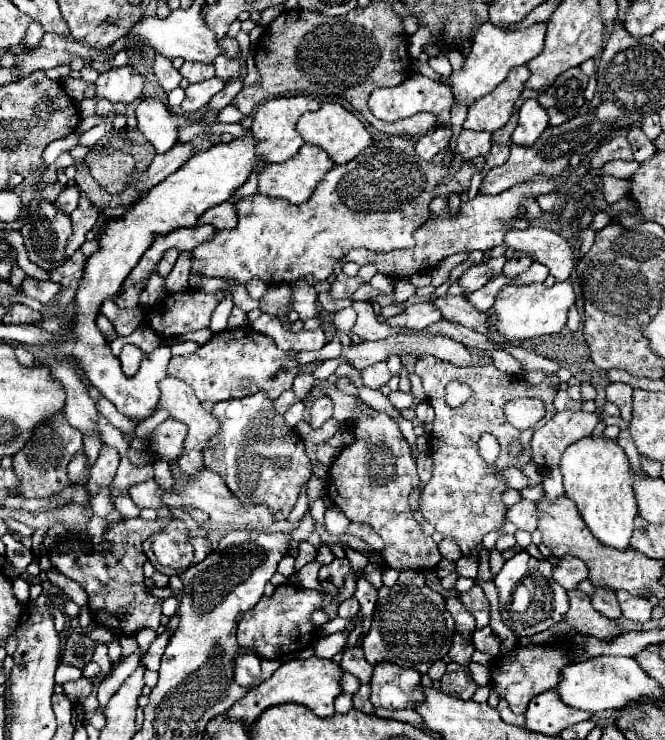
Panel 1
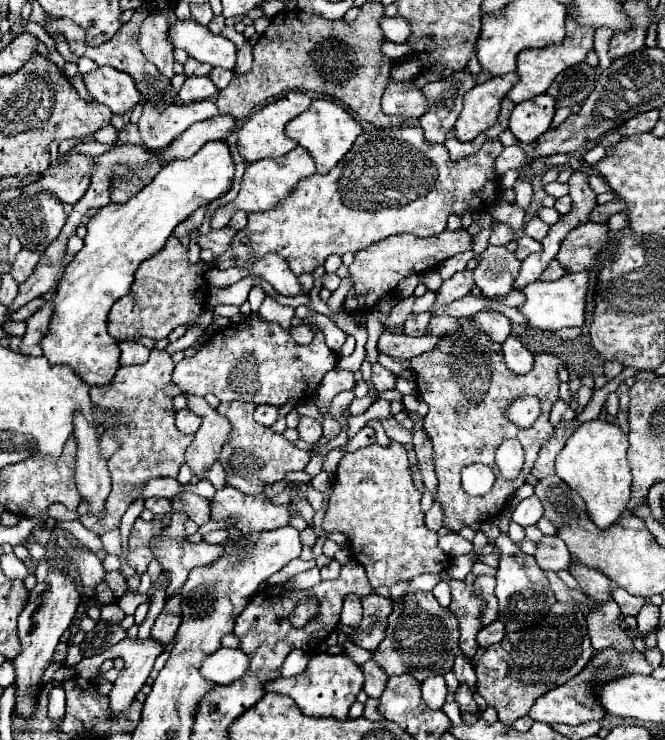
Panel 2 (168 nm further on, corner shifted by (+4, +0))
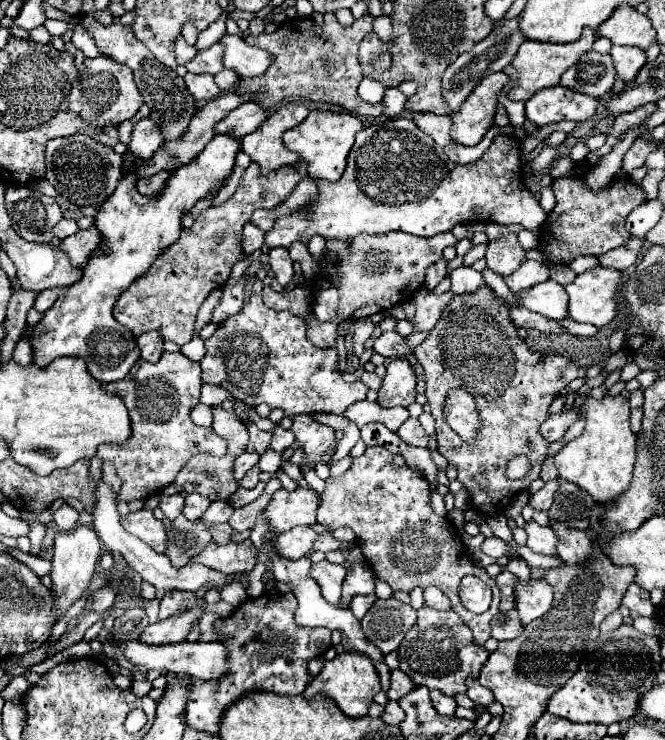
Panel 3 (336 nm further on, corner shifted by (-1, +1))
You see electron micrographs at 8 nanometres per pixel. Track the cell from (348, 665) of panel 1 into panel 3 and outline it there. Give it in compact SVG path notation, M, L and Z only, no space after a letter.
M391 670L391 690L387 692L387 696L393 700L393 702L399 702L399 698L407 692L411 692L411 688L419 688L417 682L413 682L405 672L401 670Z

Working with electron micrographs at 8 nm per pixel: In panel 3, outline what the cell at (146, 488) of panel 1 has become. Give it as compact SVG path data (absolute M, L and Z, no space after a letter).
M171 494L171 496L161 496L161 502L159 502L159 508L163 510L163 514L173 520L181 514L183 510L183 496L181 494Z

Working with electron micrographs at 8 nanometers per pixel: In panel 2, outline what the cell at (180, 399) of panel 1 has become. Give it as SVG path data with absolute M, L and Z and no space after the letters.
M186 393L186 399L188 409L202 419L202 425L194 435L194 441L186 449L186 463L190 465L194 475L202 479L202 471L218 459L218 453L228 439L230 423L216 409L212 409L204 401L204 397Z

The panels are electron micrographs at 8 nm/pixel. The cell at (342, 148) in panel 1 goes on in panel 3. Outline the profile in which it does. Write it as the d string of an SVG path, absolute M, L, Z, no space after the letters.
M313 110L309 116L295 126L293 130L287 130L283 134L283 144L291 148L291 152L299 154L301 160L307 162L307 172L311 178L325 178L325 180L339 180L339 176L345 170L347 164L347 154L355 142L355 134L363 130L363 124L357 116L353 114L333 114L333 112L323 112L323 110Z

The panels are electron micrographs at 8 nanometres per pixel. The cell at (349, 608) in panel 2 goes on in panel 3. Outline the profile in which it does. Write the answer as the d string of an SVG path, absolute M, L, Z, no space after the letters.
M375 594L355 596L355 598L351 600L351 610L353 610L355 618L357 618L357 620L361 620L361 618L367 614L367 610L373 606L373 602L375 602L375 600L377 600L377 596L375 596Z

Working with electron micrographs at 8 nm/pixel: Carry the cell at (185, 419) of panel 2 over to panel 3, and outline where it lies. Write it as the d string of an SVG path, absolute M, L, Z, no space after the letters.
M197 404L197 408L193 408L191 412L191 420L199 426L211 426L213 422L213 412L211 412L211 406L205 406L205 404Z

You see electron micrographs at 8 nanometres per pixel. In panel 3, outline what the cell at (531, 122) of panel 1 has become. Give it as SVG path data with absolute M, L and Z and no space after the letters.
M565 86L543 88L543 92L535 92L531 100L525 102L527 118L537 126L545 126L559 120L587 120L597 112L597 98L573 92Z

